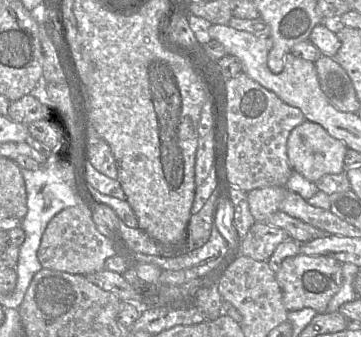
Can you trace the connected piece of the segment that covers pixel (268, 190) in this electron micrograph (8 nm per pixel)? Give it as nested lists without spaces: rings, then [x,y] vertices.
[[[272,186],[252,189],[247,192],[249,210],[256,222],[266,219],[279,210],[279,205],[287,194],[286,186]]]

